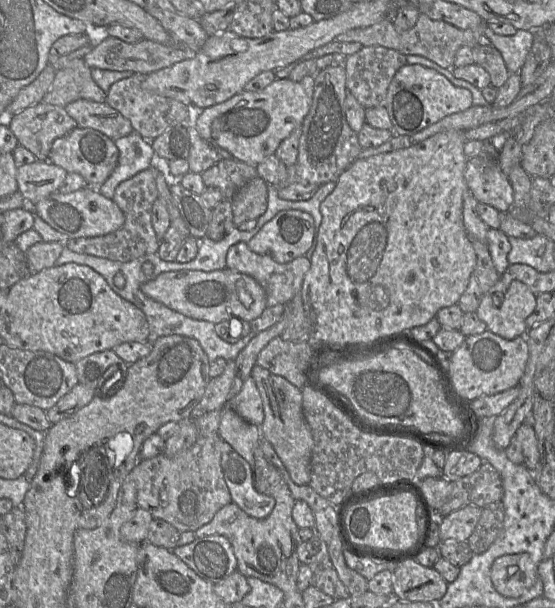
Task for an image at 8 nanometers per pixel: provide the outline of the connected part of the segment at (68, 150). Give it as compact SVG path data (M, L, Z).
M77 126L62 137L57 138L51 147L51 151L48 157L48 162L60 166L65 169L67 173L78 173L86 181L87 186L91 188L99 188L112 174L118 164L119 150L116 147L114 141L92 128L81 128Z

